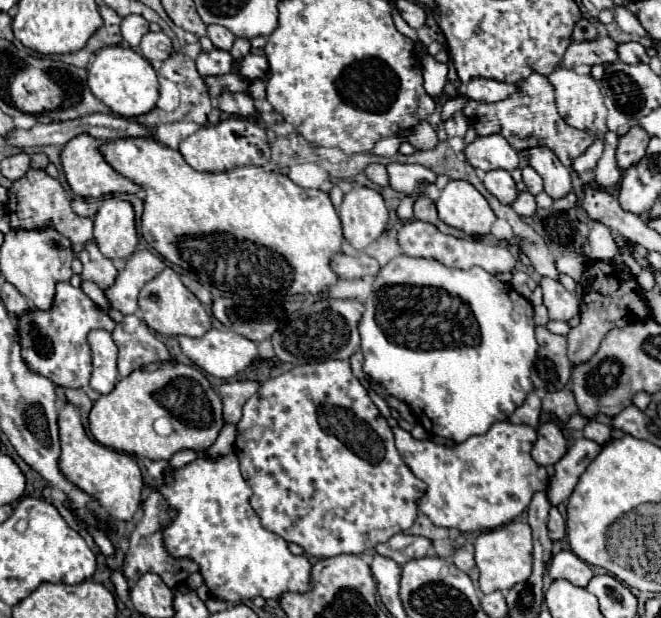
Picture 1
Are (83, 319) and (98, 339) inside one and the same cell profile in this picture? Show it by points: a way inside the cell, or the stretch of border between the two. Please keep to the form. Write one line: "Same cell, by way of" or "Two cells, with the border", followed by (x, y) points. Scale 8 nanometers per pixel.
Two cells, with the border (90, 386), (89, 382), (93, 371), (93, 365), (91, 349), (87, 340), (89, 332), (91, 330), (99, 328), (112, 332)

